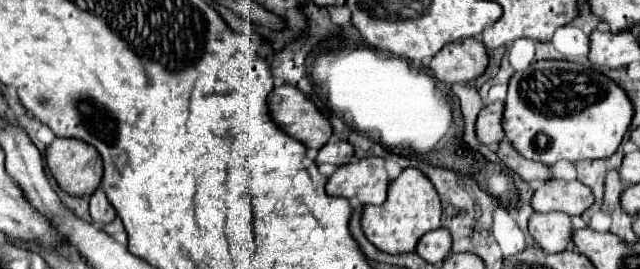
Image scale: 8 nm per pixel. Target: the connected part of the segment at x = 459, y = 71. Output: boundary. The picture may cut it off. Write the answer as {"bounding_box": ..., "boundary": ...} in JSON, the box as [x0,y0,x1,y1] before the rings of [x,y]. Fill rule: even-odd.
{"bounding_box":[429,38,487,84],"boundary":[[[475,38],[451,42],[429,64],[433,76],[445,84],[465,84],[479,78],[487,68],[487,50]]]}

